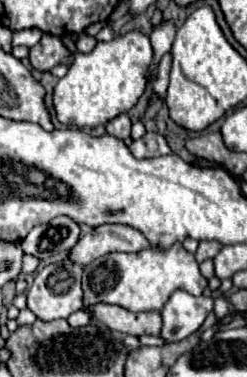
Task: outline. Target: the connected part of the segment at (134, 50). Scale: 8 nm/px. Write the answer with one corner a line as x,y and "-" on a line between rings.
128,31
108,43
98,43
90,53
78,53
70,35
64,36
62,41
74,54
74,63
54,87
54,109
60,123
88,129
106,125
138,103
146,89
146,73
154,59
150,39
144,33

